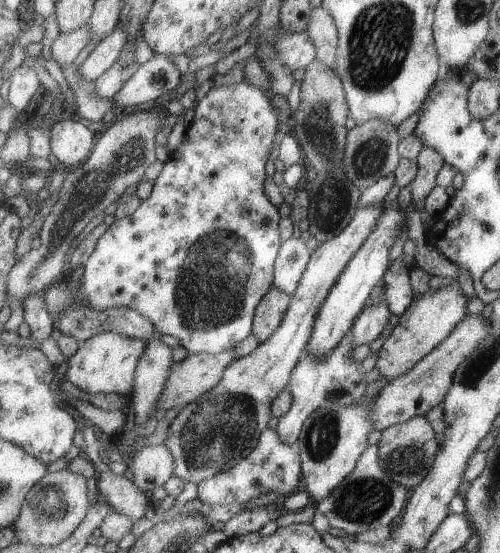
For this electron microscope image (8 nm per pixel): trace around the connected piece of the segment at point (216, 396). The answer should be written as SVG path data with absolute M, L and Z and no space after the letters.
M384 205L359 207L354 219L341 234L319 244L311 254L311 264L292 296L291 306L276 333L250 355L232 362L224 372L223 380L211 392L180 410L170 426L170 436L166 442L176 462L174 477L199 486L204 480L233 468L255 452L261 436L268 429L272 404L280 392L289 386L292 372L308 354L307 347L324 302L339 283L348 264L367 242L367 237L371 236L379 217L383 215Z

